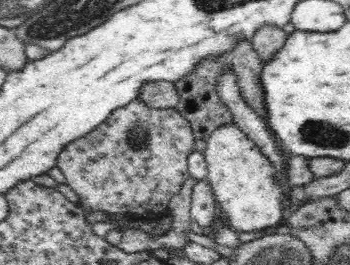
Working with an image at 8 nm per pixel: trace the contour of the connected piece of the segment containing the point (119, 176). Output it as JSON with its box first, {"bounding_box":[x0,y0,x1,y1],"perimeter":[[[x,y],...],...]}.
{"bounding_box":[56,99,195,218],"perimeter":[[[137,99],[129,105],[113,111],[113,113],[111,113],[101,125],[98,125],[91,131],[87,137],[69,143],[58,155],[56,167],[62,171],[65,179],[67,179],[66,184],[79,195],[81,204],[89,209],[89,211],[99,210],[114,215],[125,215],[126,213],[133,213],[136,209],[144,209],[151,213],[153,218],[159,218],[163,215],[169,215],[170,210],[168,204],[171,198],[179,193],[179,190],[182,189],[182,185],[190,178],[188,157],[195,152],[195,142],[195,133],[191,127],[191,122],[186,117],[183,117],[176,108],[155,109],[149,107],[143,100]]]}

